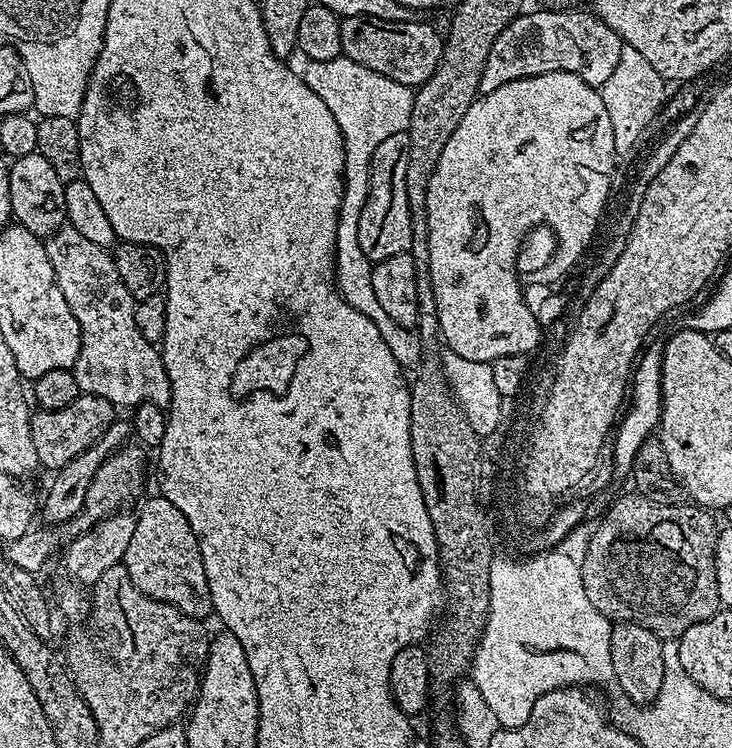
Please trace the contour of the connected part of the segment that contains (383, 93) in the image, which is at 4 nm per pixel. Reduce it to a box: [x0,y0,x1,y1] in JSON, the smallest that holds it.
[302,54,422,370]

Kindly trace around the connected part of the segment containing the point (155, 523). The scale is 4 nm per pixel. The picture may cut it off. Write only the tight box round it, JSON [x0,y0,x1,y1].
[123,494,212,620]

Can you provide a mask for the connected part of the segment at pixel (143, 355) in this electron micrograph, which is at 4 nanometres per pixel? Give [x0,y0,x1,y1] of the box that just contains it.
[44,226,172,410]

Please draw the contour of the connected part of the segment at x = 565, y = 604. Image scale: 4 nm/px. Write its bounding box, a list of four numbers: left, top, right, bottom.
[470,551,614,728]

